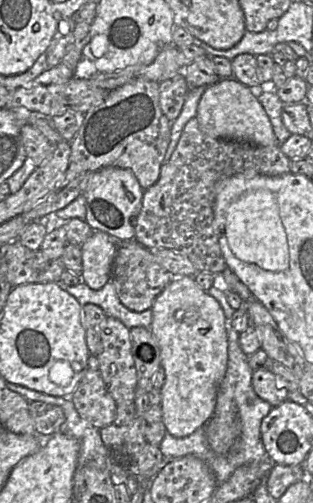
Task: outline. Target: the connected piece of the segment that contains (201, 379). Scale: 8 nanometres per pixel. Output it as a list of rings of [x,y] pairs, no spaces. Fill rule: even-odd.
[[[176,277],[157,296],[152,309],[150,330],[160,349],[161,368],[166,379],[161,390],[163,421],[168,433],[177,438],[187,437],[199,428],[205,428],[213,416],[217,393],[228,368],[227,318],[220,303],[202,290],[194,277]]]

